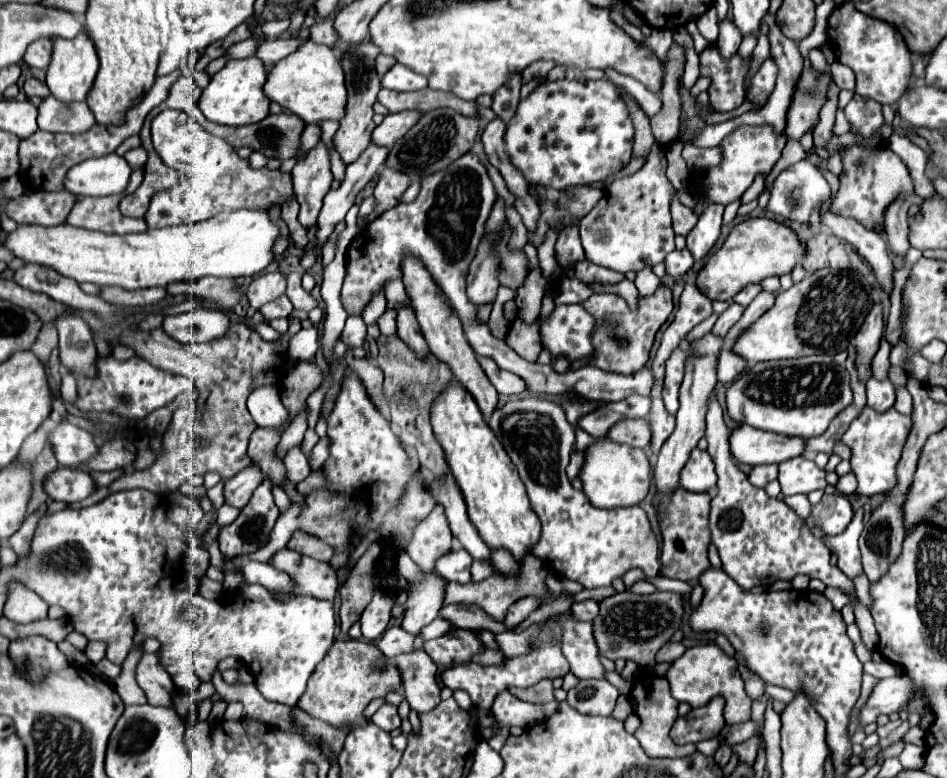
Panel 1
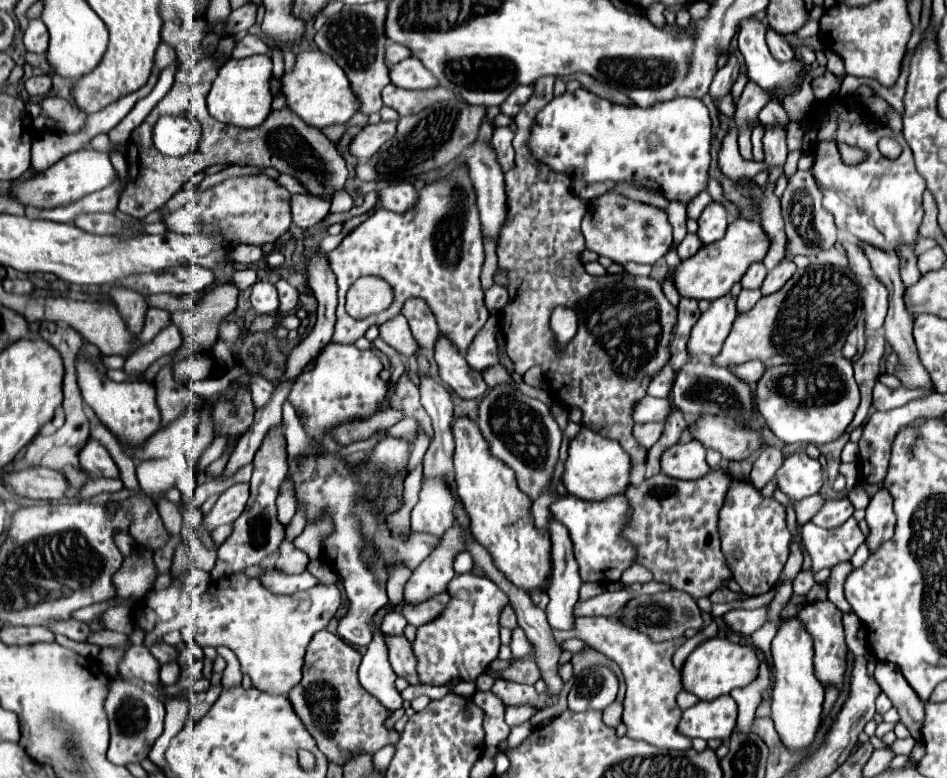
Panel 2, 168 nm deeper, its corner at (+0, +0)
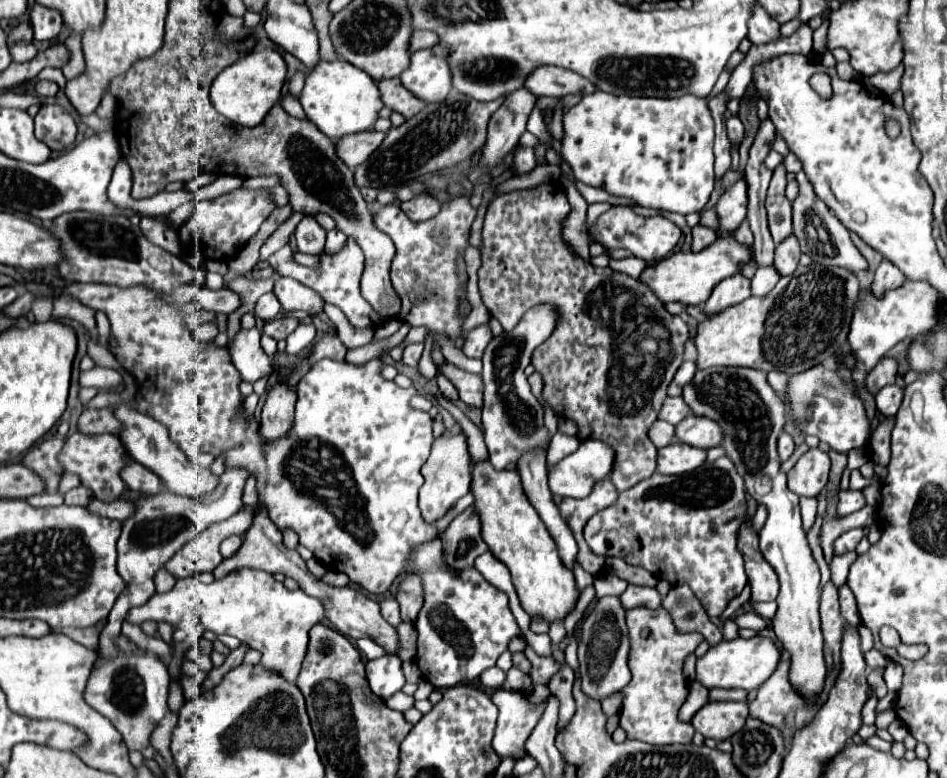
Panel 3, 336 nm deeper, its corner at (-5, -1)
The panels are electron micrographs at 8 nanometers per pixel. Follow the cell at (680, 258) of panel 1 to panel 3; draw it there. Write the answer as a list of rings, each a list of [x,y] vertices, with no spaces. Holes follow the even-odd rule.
[[[697,224],[697,226],[693,228],[693,246],[691,246],[691,250],[693,250],[693,252],[699,252],[699,250],[707,248],[709,244],[713,244],[715,240],[717,240],[717,234],[715,234],[713,230],[709,230],[707,226]]]

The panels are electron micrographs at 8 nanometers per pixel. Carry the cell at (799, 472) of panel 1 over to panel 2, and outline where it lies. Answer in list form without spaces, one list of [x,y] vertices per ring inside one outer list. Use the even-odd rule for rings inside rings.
[[[798,451],[784,459],[782,467],[776,473],[776,481],[782,493],[786,493],[792,501],[800,501],[808,495],[818,493],[824,477],[820,463],[816,459],[810,459],[804,451]]]

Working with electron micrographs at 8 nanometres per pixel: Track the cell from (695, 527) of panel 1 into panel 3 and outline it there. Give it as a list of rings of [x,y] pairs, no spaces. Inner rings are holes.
[[[721,456],[715,462],[707,460],[697,470],[681,476],[665,476],[655,472],[651,478],[641,480],[631,490],[621,492],[609,510],[601,510],[601,514],[595,514],[585,524],[585,542],[595,554],[623,558],[627,564],[641,566],[659,580],[667,580],[671,586],[687,584],[701,600],[707,614],[717,618],[747,584],[743,556],[737,550],[737,536],[745,518],[747,498],[743,478],[737,474],[731,460]]]

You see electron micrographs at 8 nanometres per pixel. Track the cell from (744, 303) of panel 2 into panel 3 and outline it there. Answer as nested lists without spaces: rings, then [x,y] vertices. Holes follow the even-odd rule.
[[[761,266],[761,268],[757,268],[757,272],[751,280],[751,292],[755,296],[765,296],[775,288],[779,278],[781,278],[781,274],[777,274],[775,266]]]

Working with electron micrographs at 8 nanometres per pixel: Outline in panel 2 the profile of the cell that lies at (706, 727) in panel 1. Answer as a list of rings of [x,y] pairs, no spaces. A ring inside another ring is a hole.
[[[724,695],[724,697],[718,697],[718,699],[710,701],[710,703],[700,701],[694,707],[686,709],[682,713],[678,733],[686,735],[690,739],[700,737],[700,739],[706,739],[706,741],[708,739],[728,739],[732,735],[734,725],[736,725],[736,703],[734,703],[734,699],[730,695]]]

